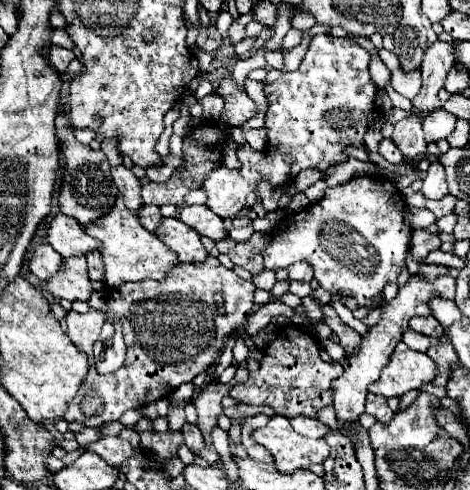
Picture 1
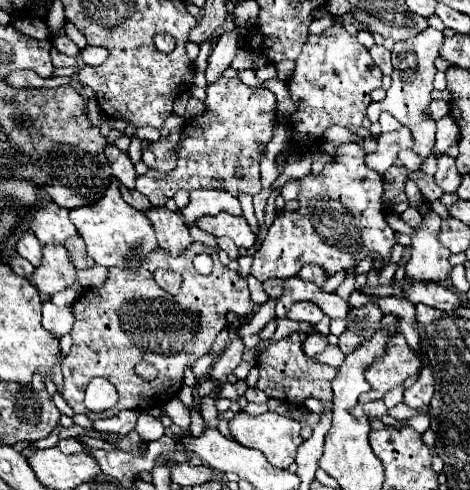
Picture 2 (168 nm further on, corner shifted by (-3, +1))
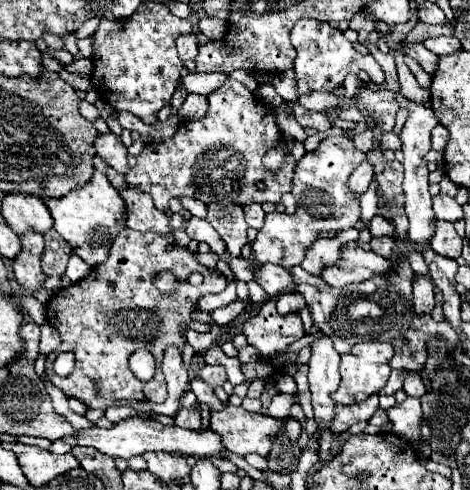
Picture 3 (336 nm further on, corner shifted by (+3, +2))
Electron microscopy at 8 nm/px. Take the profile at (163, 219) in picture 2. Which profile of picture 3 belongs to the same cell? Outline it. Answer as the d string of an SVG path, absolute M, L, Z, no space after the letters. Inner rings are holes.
M128 187L120 191L122 199L128 205L128 221L126 225L136 231L154 231L160 235L172 233L168 215L164 211L158 211L152 203L152 197L148 193L142 193L134 187Z

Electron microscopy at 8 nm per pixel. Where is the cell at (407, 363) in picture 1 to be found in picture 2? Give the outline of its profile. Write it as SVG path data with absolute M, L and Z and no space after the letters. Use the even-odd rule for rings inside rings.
M396 334L388 340L384 356L376 358L368 370L364 370L368 384L372 386L370 392L360 396L360 402L370 402L382 398L388 390L402 384L408 376L416 374L420 368L420 358L410 350L402 334Z

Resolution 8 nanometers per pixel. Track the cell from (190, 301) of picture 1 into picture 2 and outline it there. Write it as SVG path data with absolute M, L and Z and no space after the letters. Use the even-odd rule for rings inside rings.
M194 242L178 256L168 254L164 248L156 248L152 254L148 254L148 258L144 258L144 262L140 262L136 270L110 270L106 282L98 288L84 288L70 310L76 318L70 330L74 344L62 362L62 396L74 412L86 412L86 388L75 388L74 380L87 380L88 385L94 376L104 376L120 394L120 402L112 410L112 414L118 414L120 410L128 408L144 410L158 406L160 400L166 404L180 390L184 368L204 356L212 348L216 336L228 328L226 312L252 314L254 304L250 300L246 280L240 278L238 272L224 266L212 248ZM200 252L210 254L214 260L214 270L208 276L200 276L192 266L194 256ZM160 266L184 276L178 296L170 296L154 282L152 274ZM142 360L156 366L156 380L144 382L136 376L134 366Z

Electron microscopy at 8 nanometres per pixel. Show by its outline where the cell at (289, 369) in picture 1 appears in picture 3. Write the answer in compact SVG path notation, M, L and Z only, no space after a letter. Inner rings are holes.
M268 299L256 309L256 313L244 323L242 331L248 337L248 343L258 349L260 361L270 363L274 367L274 377L282 373L278 371L280 365L276 363L278 353L282 353L288 345L304 337L300 315L292 313L290 317L280 317L274 309L272 299Z

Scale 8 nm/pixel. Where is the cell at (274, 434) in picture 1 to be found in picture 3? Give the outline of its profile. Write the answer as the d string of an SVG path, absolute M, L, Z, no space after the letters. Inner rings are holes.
M232 405L210 413L210 429L222 435L226 447L238 455L256 453L268 459L276 439L284 433L284 427L286 421L282 419L262 413L248 413L242 407Z

